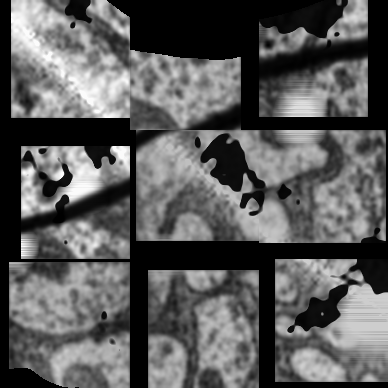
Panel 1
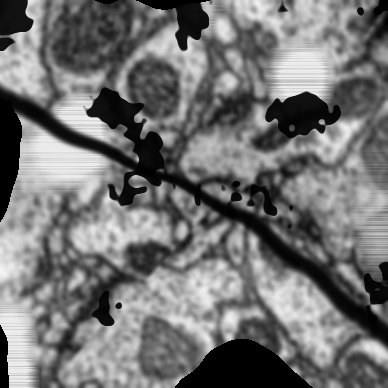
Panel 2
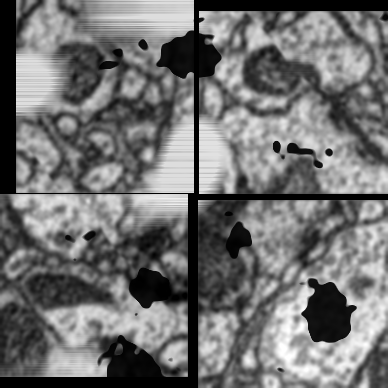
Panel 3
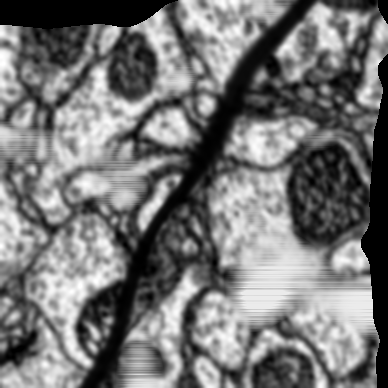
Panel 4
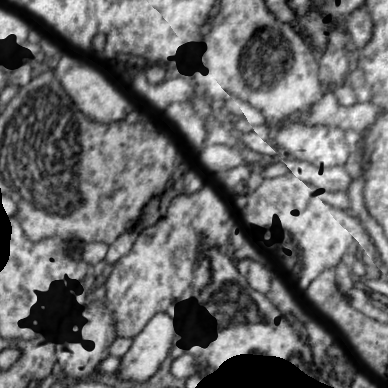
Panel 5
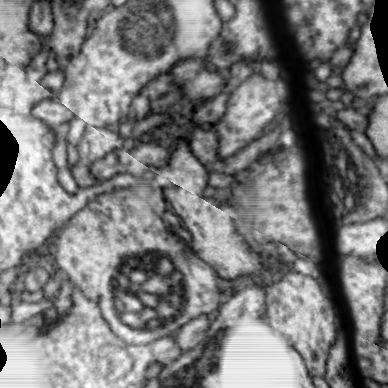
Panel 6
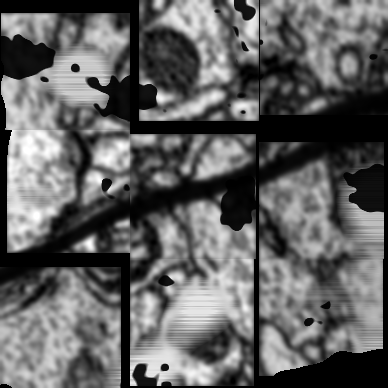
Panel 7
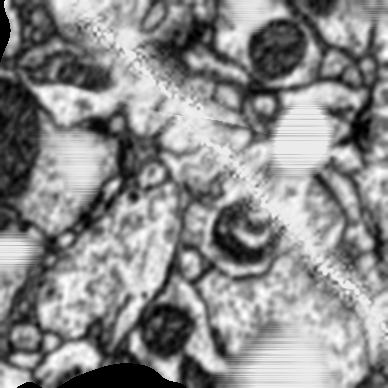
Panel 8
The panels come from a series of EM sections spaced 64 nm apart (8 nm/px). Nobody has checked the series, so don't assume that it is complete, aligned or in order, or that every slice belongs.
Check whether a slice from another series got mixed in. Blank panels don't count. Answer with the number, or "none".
1

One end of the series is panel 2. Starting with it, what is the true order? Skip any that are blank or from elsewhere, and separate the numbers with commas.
2, 3, 8, 7, 5, 6, 4

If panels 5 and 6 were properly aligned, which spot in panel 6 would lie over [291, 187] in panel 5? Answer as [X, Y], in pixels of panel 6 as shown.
[117, 207]

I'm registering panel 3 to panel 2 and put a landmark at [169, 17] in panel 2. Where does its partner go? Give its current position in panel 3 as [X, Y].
[54, 9]

